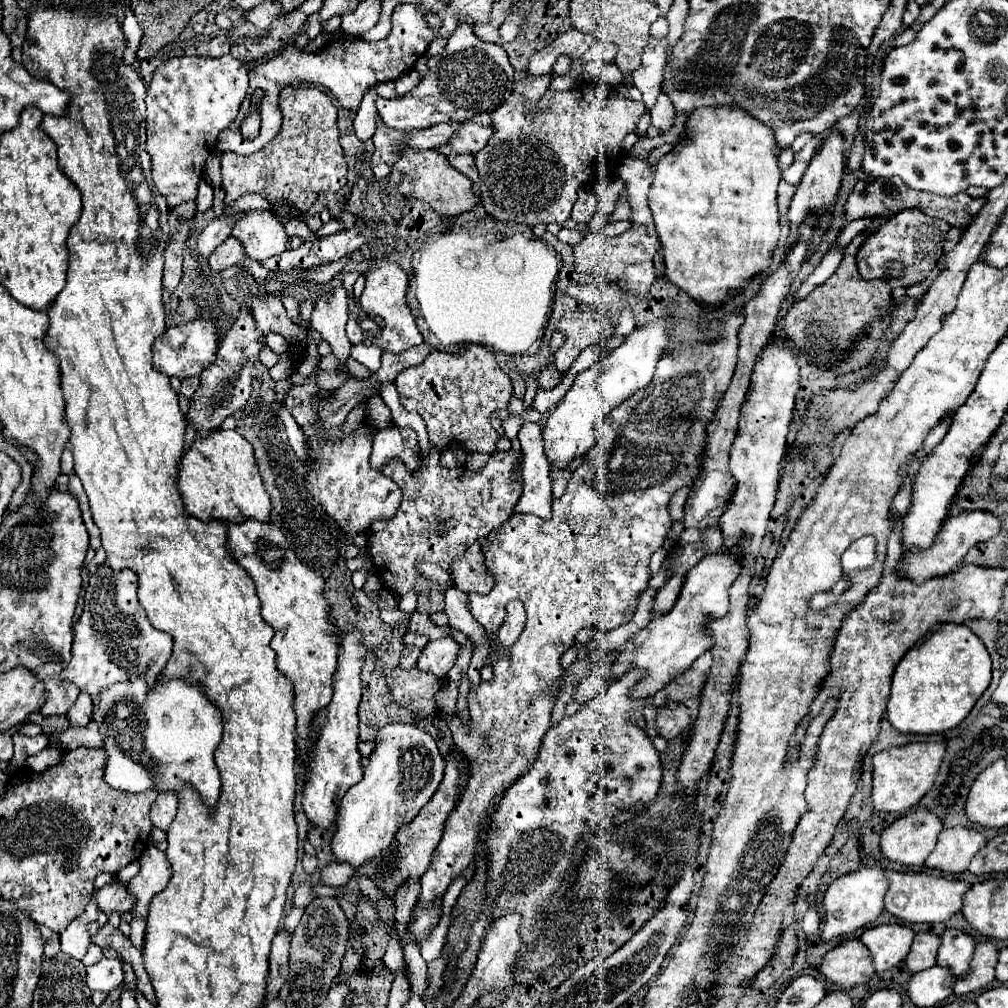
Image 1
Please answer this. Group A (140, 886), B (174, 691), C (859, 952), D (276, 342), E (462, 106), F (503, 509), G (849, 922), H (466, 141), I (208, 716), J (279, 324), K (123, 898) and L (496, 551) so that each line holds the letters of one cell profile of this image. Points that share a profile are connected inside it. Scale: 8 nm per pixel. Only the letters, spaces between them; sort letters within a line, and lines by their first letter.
A
B I
C
D
E
F
G
H
J
K
L

